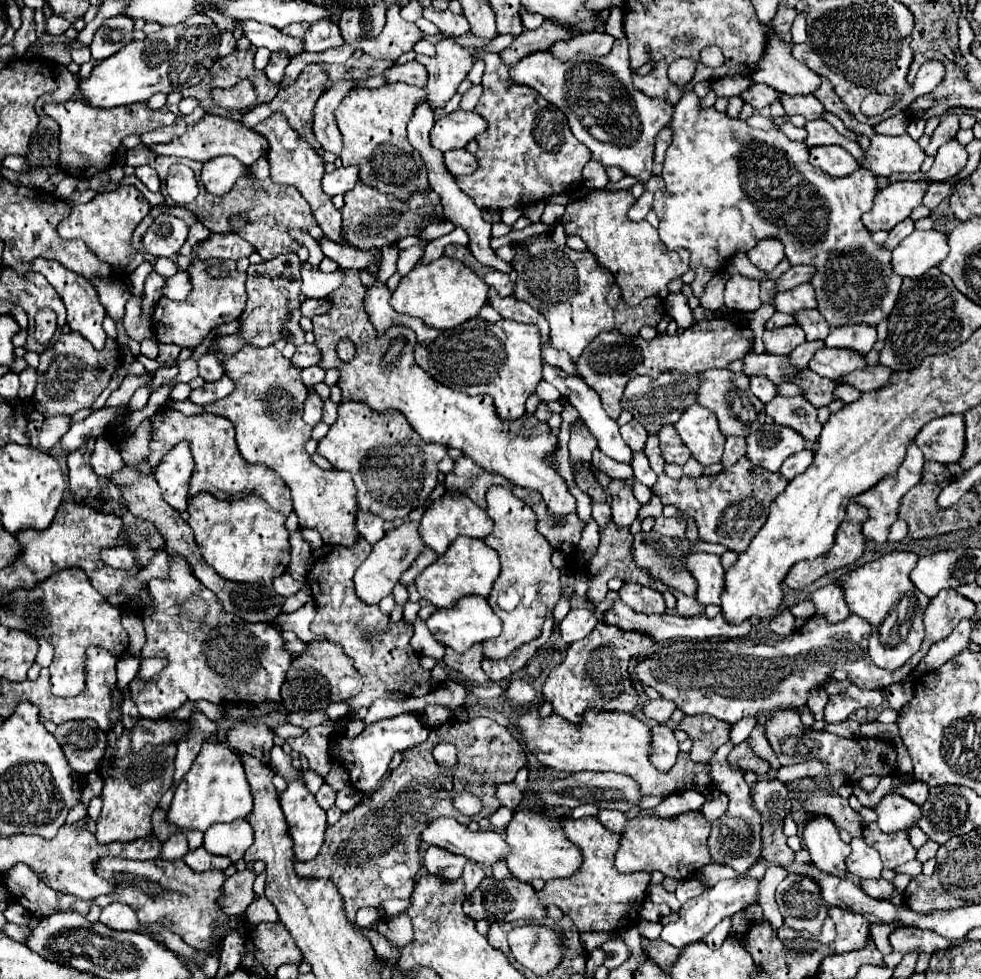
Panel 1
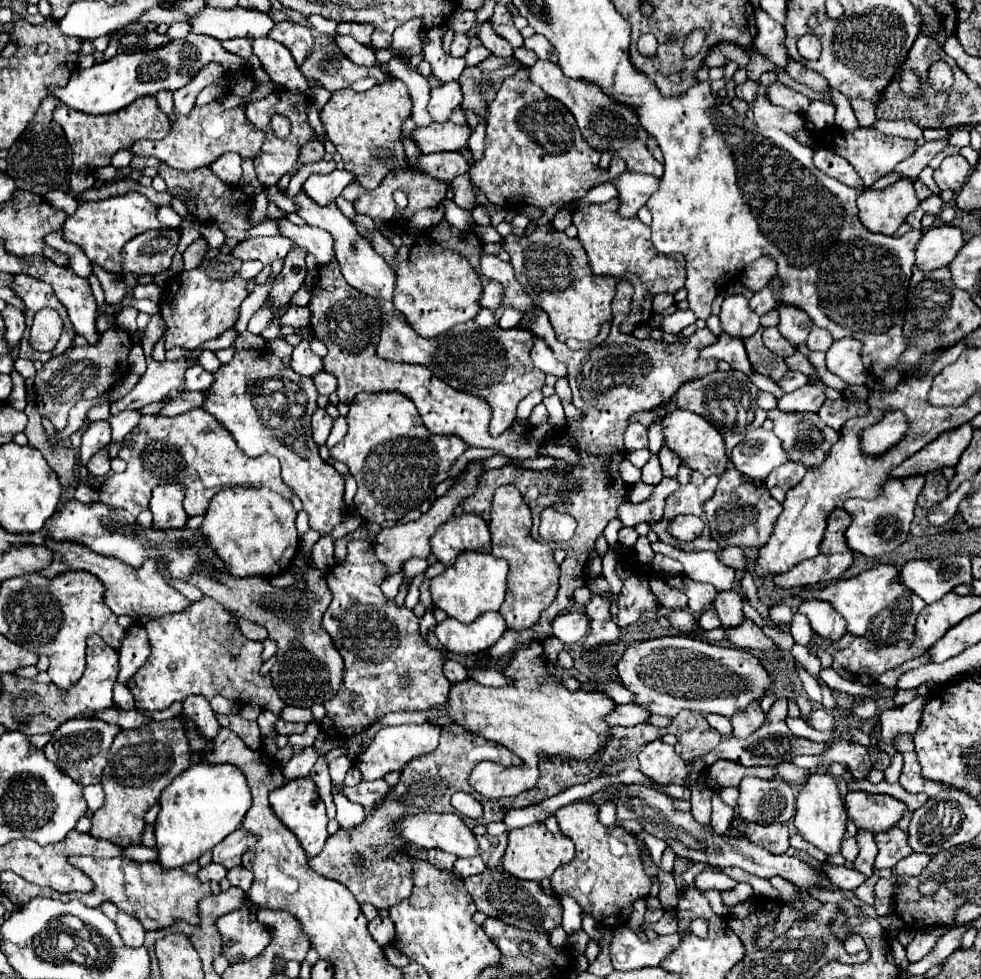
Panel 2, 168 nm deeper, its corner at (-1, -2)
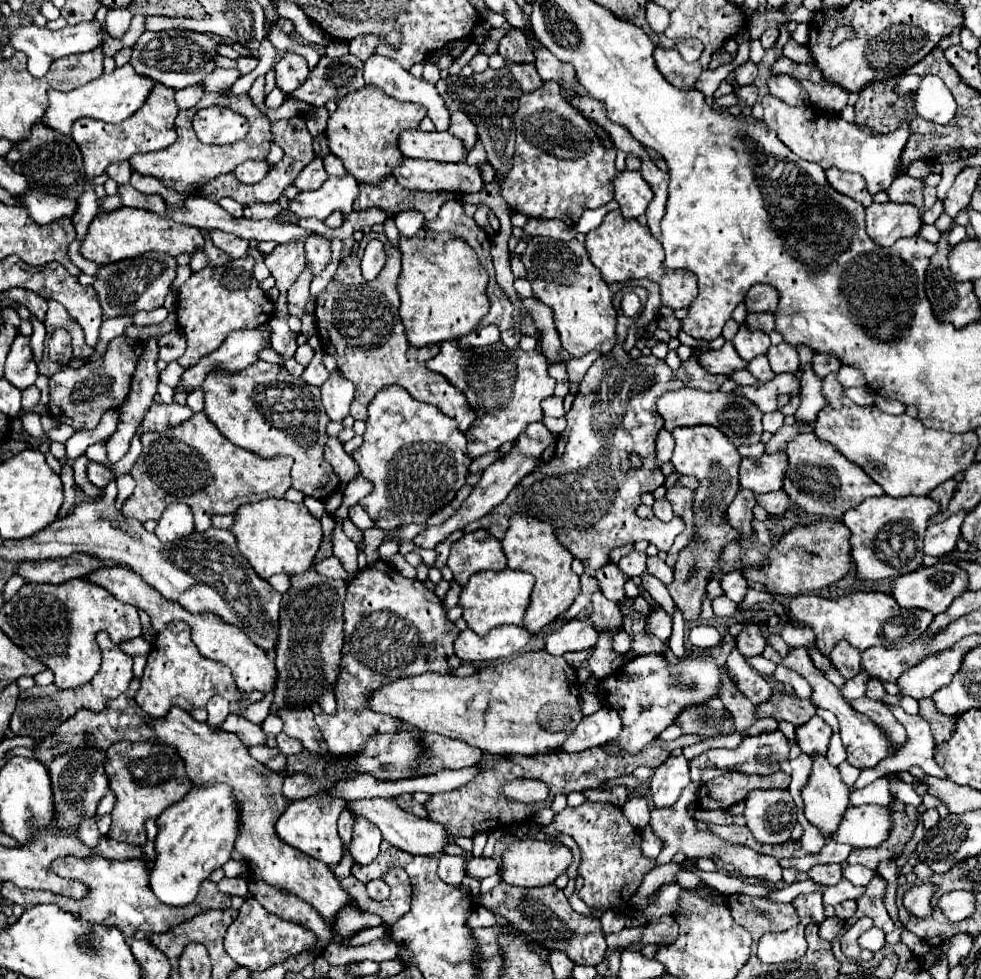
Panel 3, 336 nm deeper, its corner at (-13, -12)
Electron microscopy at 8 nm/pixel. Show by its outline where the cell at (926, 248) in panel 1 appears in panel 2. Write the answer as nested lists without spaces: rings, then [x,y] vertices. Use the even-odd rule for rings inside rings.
[[[939,225],[923,231],[917,247],[915,247],[915,267],[921,271],[933,271],[939,267],[947,267],[957,255],[959,247],[963,247],[963,235],[957,227]]]

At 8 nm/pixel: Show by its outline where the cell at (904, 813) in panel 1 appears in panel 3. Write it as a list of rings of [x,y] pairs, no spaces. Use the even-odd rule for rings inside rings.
[[[849,807],[843,813],[833,841],[847,843],[853,849],[871,849],[887,839],[887,829],[891,829],[891,811],[887,807]]]

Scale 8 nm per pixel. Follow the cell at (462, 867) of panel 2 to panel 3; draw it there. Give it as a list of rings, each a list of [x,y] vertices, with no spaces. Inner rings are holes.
[[[473,857],[473,861],[467,867],[467,873],[475,879],[485,879],[489,875],[495,875],[499,871],[499,865],[491,857]]]

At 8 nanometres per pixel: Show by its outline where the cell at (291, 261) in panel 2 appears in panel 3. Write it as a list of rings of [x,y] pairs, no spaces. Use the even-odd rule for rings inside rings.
[[[311,233],[307,237],[305,251],[307,261],[311,261],[311,269],[315,269],[315,275],[319,275],[331,261],[331,241],[319,233]]]

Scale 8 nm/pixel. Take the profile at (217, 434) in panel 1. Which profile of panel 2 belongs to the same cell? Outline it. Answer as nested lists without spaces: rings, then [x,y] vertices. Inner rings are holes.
[[[193,409],[183,415],[175,417],[163,417],[163,415],[143,415],[139,425],[125,437],[125,445],[119,451],[119,457],[127,461],[127,469],[123,473],[115,473],[107,479],[105,485],[99,487],[99,499],[103,505],[109,505],[113,509],[125,509],[131,515],[139,515],[143,509],[147,509],[149,499],[151,499],[151,489],[159,483],[183,483],[185,485],[185,513],[189,517],[193,515],[205,515],[207,503],[211,497],[227,487],[269,487],[271,491],[283,495],[289,499],[291,489],[283,483],[281,479],[281,467],[277,457],[271,455],[261,455],[261,457],[247,457],[237,445],[233,435],[207,411],[203,409]]]

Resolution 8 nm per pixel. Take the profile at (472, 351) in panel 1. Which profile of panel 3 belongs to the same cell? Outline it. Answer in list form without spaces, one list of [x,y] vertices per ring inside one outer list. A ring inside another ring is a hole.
[[[457,341],[441,345],[437,357],[427,367],[443,375],[453,387],[457,387],[469,401],[477,419],[471,423],[467,435],[469,457],[477,459],[485,453],[497,451],[503,443],[513,443],[531,421],[541,421],[541,401],[553,395],[555,379],[547,373],[547,359],[537,351],[509,351],[501,341],[491,347],[479,347],[461,351]]]

